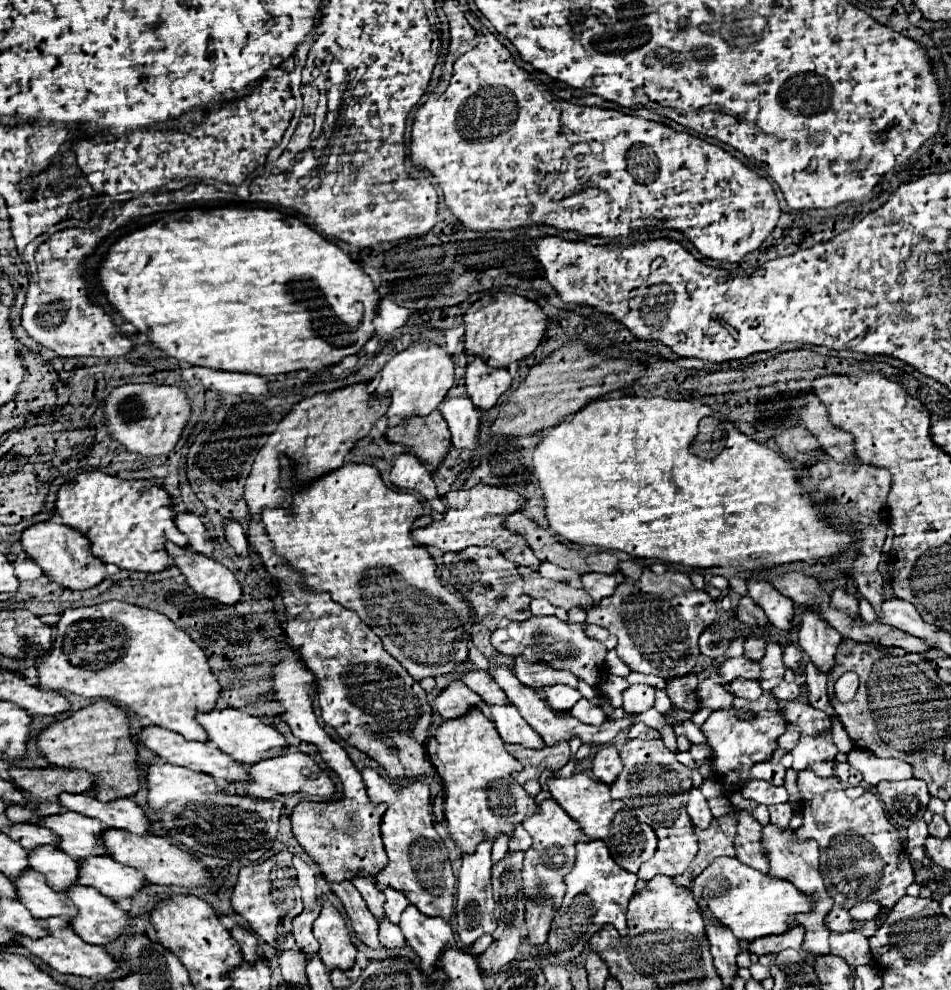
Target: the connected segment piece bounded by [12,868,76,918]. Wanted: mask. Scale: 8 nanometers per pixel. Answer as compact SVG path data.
M34 870L22 872L18 878L12 880L18 892L18 900L26 904L30 914L34 918L50 918L50 916L68 916L72 918L76 914L74 904L62 894L46 886L46 880L42 874Z

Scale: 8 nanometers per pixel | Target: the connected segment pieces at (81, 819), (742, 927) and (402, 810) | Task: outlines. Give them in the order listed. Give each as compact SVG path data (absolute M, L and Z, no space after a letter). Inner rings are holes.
M62 812L54 816L44 816L38 820L44 828L50 828L60 840L58 848L74 858L86 858L94 854L106 854L104 844L100 840L100 834L104 826L88 816L74 814L74 812Z
M722 856L714 860L692 882L692 894L700 908L706 908L718 922L728 926L738 940L752 942L760 936L788 932L788 918L800 912L810 912L814 896L798 892L788 880L772 878L754 868L744 866L738 858Z
M362 768L362 780L366 784L370 800L386 802L388 810L382 816L382 842L386 848L388 864L378 872L376 886L384 890L392 886L400 892L416 892L418 898L408 898L422 914L426 916L440 916L446 922L452 918L454 910L454 890L456 878L452 874L452 866L448 856L444 854L444 842L434 830L432 812L430 812L430 790L428 784L412 780L412 782L388 782L372 768ZM418 842L418 848L412 844Z

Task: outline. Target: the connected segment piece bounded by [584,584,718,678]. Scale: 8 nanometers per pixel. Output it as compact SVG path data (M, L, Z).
M688 584L684 592L672 598L658 598L646 602L622 602L620 606L594 604L586 610L586 624L606 628L618 638L616 652L620 660L634 672L656 674L662 678L684 676L694 670L698 660L698 636L710 626L718 612L718 602L704 590Z

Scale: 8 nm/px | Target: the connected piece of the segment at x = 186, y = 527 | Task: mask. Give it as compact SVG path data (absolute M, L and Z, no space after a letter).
M176 512L174 524L176 524L176 528L178 528L182 534L188 536L192 550L210 556L210 552L212 552L212 542L210 542L210 538L208 538L208 534L206 534L206 528L204 528L202 520L200 520L196 514L192 514L192 512Z

